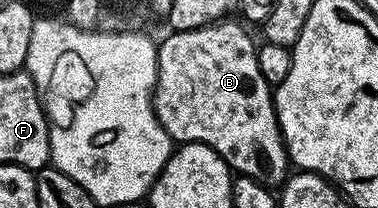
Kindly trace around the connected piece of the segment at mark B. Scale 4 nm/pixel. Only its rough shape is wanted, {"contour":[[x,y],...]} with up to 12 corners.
{"contour":[[236,18],[159,41],[156,116],[276,190],[290,161]]}

